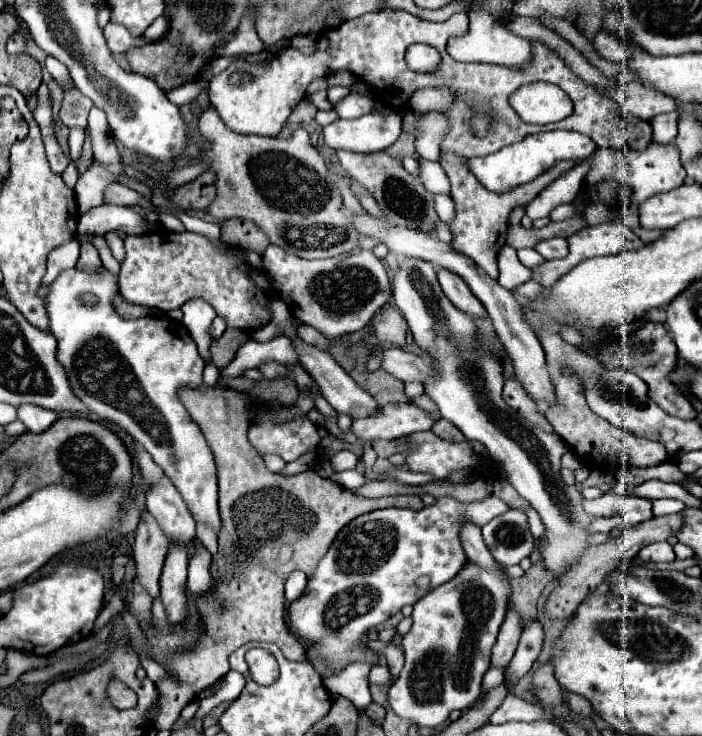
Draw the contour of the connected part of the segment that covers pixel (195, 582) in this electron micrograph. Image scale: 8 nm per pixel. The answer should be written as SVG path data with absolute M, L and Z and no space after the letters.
M194 541L192 555L190 555L190 565L188 565L188 589L192 595L198 595L202 591L208 591L212 579L210 579L210 563L212 555L204 545Z

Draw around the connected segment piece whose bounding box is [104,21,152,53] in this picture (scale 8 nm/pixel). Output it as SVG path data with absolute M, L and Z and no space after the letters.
M112 21L104 27L104 37L106 37L106 43L108 43L108 47L110 47L112 53L126 53L128 49L152 43L146 37L134 37L134 35L130 35L122 25L112 23Z

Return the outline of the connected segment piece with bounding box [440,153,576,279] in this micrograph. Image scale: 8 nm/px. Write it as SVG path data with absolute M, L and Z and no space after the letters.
M442 153L442 163L440 163L452 183L452 193L450 197L454 199L456 205L456 217L450 223L450 231L454 235L452 241L452 249L470 257L474 263L478 263L478 267L482 267L490 277L498 277L498 251L506 245L506 231L508 231L508 217L516 207L524 207L528 205L546 185L550 185L560 173L572 169L576 163L558 163L556 167L552 167L550 171L546 171L544 175L540 175L534 183L526 183L520 187L514 187L512 191L506 193L492 193L486 187L482 187L476 177L468 171L464 157L452 155L452 153Z

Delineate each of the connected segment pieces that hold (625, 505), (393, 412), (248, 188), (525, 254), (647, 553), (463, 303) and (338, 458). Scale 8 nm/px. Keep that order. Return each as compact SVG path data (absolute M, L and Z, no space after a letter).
M604 493L594 501L582 501L584 509L594 517L622 517L630 525L642 523L652 517L652 501L632 495Z
M388 403L368 417L354 419L352 431L366 441L398 439L418 431L430 431L434 423L436 419L414 403Z
M208 107L200 121L198 121L200 133L212 141L212 147L202 153L198 159L212 159L212 169L216 171L216 199L210 203L208 213L218 217L220 221L240 217L254 221L270 239L270 243L282 247L284 251L304 257L304 259L326 259L336 257L342 253L348 253L358 247L358 241L362 235L354 231L354 225L350 223L350 215L342 211L342 195L334 181L334 177L328 173L322 157L318 155L316 147L312 147L310 137L304 129L296 129L288 139L282 137L262 137L262 135L242 135L226 127L222 123L218 111L214 107Z
M518 249L518 259L522 261L522 265L526 265L530 269L544 261L544 257L540 253L536 253L534 249Z
M660 541L660 543L650 543L646 547L642 547L638 551L638 557L642 561L654 561L654 563L672 563L676 559L674 549L668 541Z
M438 269L438 281L440 281L440 287L442 291L446 293L446 297L464 313L468 315L474 315L474 317L482 317L486 319L488 313L486 309L482 307L482 303L478 303L478 299L472 295L470 287L458 277L458 275L452 275L450 271L446 269Z
M340 451L340 453L336 453L336 455L330 459L330 463L332 463L332 467L334 467L336 471L354 469L356 463L358 463L358 455L354 455L354 453L350 453L350 451Z

